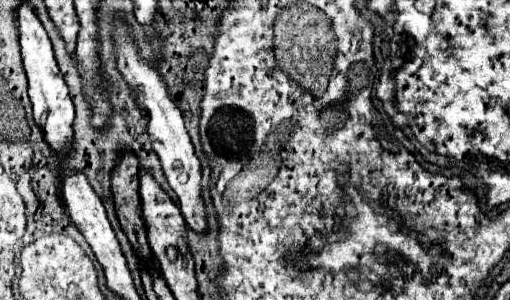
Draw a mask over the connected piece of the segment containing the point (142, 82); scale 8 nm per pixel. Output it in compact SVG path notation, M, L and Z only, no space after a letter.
M116 21L114 39L116 39L116 47L118 47L116 53L118 53L118 69L120 69L120 73L124 75L124 79L128 81L128 85L132 89L136 89L136 87L142 89L142 97L136 97L136 99L138 99L138 103L140 103L140 107L144 111L144 117L148 121L148 135L152 139L154 151L160 157L164 175L166 175L170 187L174 189L174 193L178 195L182 217L186 219L186 223L188 223L188 227L192 231L206 233L208 231L208 223L206 223L206 207L204 207L204 201L202 201L202 185L200 185L202 165L200 165L200 159L194 153L192 143L190 143L190 135L188 135L188 131L184 127L182 113L172 103L172 99L168 97L166 85L164 85L162 75L158 73L158 69L152 63L146 63L140 57L138 49L134 47L134 41L130 37L130 29L122 21Z

